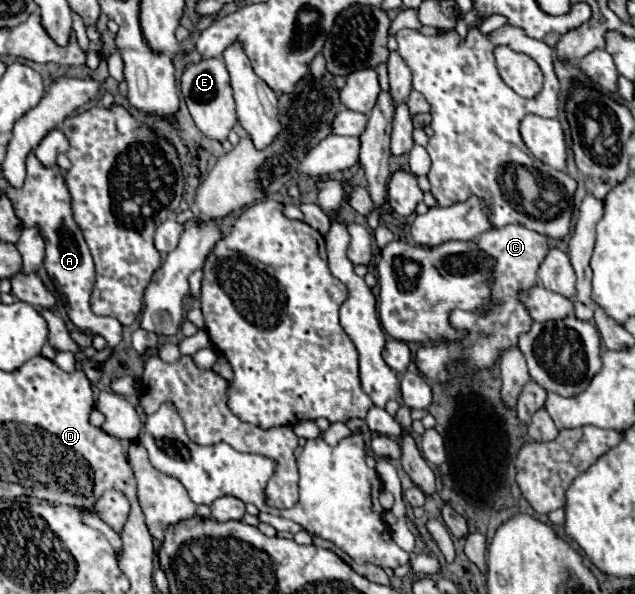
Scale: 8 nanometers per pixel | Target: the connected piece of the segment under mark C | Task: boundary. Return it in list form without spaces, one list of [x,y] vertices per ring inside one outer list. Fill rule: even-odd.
[[[508,224],[502,228],[490,228],[482,236],[478,236],[478,246],[482,252],[492,256],[496,260],[494,268],[494,284],[492,284],[492,312],[488,316],[470,314],[462,310],[454,310],[450,316],[450,324],[454,328],[466,328],[468,336],[460,344],[450,346],[424,346],[416,352],[416,366],[422,374],[432,378],[434,382],[446,382],[446,364],[450,360],[468,358],[478,368],[490,368],[502,350],[506,350],[510,344],[518,342],[518,336],[530,328],[532,318],[518,300],[518,290],[530,288],[536,284],[536,268],[544,260],[548,252],[548,242],[544,234],[538,234],[522,224]]]

